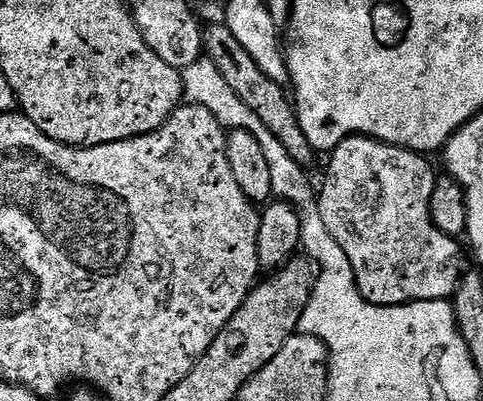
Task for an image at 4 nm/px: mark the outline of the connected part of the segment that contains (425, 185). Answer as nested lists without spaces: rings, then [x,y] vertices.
[[[349,137],[344,139],[329,154],[330,166],[326,169],[326,178],[322,181],[322,189],[317,194],[320,219],[324,219],[324,227],[328,227],[328,235],[340,243],[344,255],[348,255],[348,263],[352,263],[354,281],[358,284],[358,290],[364,295],[364,299],[373,305],[407,305],[413,301],[444,301],[453,298],[454,292],[462,283],[464,268],[462,269],[462,249],[455,238],[444,235],[440,227],[434,225],[430,204],[432,203],[432,191],[436,180],[436,172],[429,165],[427,158],[421,153],[413,153],[411,149],[401,149],[399,145],[386,145],[375,137]]]

